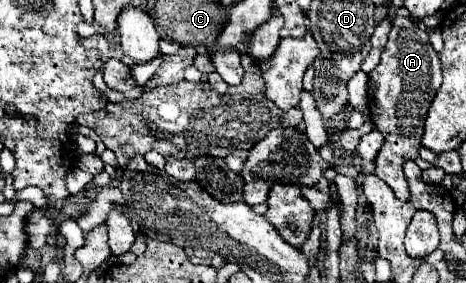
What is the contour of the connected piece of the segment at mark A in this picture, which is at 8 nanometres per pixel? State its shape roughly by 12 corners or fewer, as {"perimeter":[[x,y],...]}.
{"perimeter":[[396,17],[368,75],[370,119],[386,137],[376,175],[410,197],[440,85],[428,33]]}

